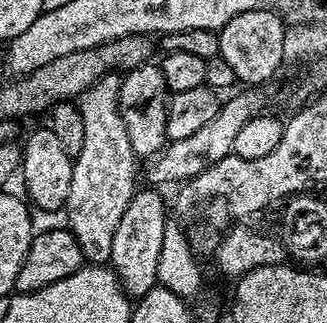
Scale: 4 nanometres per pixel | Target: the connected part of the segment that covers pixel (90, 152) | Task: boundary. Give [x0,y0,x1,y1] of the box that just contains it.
[64,74,139,266]

